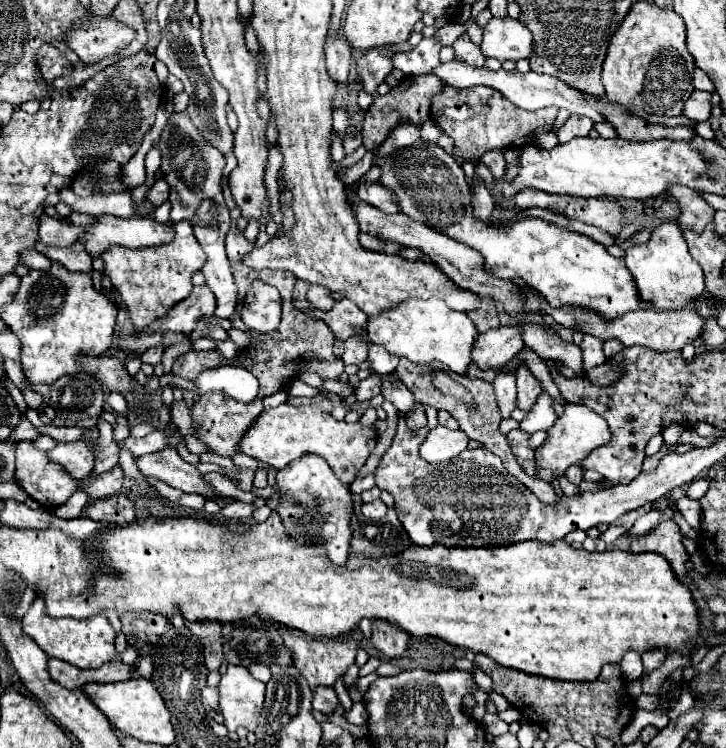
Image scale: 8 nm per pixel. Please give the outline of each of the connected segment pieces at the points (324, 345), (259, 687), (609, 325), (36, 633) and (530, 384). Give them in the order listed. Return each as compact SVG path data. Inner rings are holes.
M232 226L228 236L226 236L226 252L228 252L228 258L230 258L230 264L232 264L232 274L236 278L236 284L242 288L240 296L244 298L246 294L246 288L244 286L252 286L254 280L260 280L264 284L270 284L270 286L276 286L282 300L284 300L284 308L282 308L282 322L280 326L274 330L274 332L268 332L268 334L258 334L258 332L252 332L254 336L254 342L252 346L248 346L242 354L240 354L240 360L244 360L248 366L252 364L266 364L266 366L252 366L254 368L254 376L258 378L260 382L260 392L258 396L264 398L264 396L270 396L278 390L282 390L284 384L288 384L292 378L296 378L302 370L310 370L310 372L316 372L320 378L324 380L330 380L330 378L338 378L342 372L344 372L344 364L342 360L336 360L334 358L334 352L332 352L332 346L334 346L334 334L332 330L328 328L328 324L324 320L314 320L312 316L296 310L292 306L292 288L296 284L296 276L288 270L262 270L262 272L254 272L250 268L246 268L240 260L250 254L254 250L254 244L248 242L242 234L242 230L238 226ZM306 352L312 352L312 354L318 354L322 358L322 364L308 364L304 360L304 354Z
M228 666L220 684L220 710L224 716L224 726L234 732L244 726L250 732L256 730L260 710L264 706L266 686L252 678L246 668Z
M532 290L520 292L520 294L524 296L524 304L528 306L528 310L532 310L532 312L546 310L562 326L570 326L570 328L576 330L576 322L580 322L584 334L594 334L600 340L616 338L624 346L644 346L644 348L654 350L654 352L682 350L686 344L692 344L696 338L702 336L704 324L706 324L706 318L702 318L690 306L682 308L682 310L660 310L660 312L654 310L654 308L650 308L650 310L634 310L632 314L624 314L624 318L616 318L616 322L600 322L600 318L582 316L580 310L566 310L566 306L564 306L564 310L552 310L552 306L548 306L548 302L544 302L542 298L536 298L536 294Z
M36 598L22 618L22 630L28 634L48 656L64 660L68 664L74 664L78 668L100 668L106 662L112 662L116 658L114 650L114 638L116 632L112 630L110 622L106 616L92 616L86 620L76 620L76 618L48 618L44 614L44 602L42 598Z
M520 366L516 370L516 382L518 382L518 408L522 412L530 412L530 408L534 406L538 394L540 394L540 382L536 378L532 378L532 374L528 372L528 368Z

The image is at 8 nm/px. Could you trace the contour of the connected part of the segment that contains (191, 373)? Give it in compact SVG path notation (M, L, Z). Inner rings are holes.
M188 350L184 354L180 354L172 366L172 374L186 378L186 380L196 380L200 376L200 372L214 368L212 364L216 360L222 360L220 354L216 352L196 352L196 350Z

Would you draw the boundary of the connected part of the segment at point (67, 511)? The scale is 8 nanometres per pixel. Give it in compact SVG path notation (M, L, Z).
M76 492L68 502L54 508L54 516L58 516L58 518L80 518L86 504L88 504L88 496L84 492Z

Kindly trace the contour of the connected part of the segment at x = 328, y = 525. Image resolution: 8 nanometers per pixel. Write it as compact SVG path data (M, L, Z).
M304 454L290 462L284 470L278 470L276 486L282 494L282 502L278 504L276 512L280 514L288 536L296 538L298 542L322 542L332 562L344 564L352 538L352 500L348 486L340 484L328 462L318 454Z

